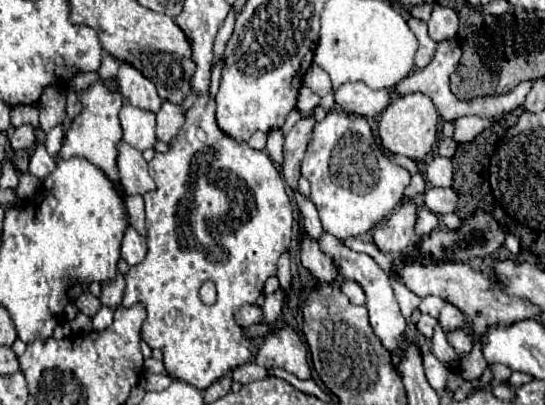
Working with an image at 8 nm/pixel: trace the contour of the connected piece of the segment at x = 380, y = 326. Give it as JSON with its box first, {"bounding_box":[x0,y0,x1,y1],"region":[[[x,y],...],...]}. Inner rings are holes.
{"bounding_box":[316,231,406,353],"region":[[[326,231],[320,235],[320,239],[316,243],[318,243],[320,251],[324,251],[326,255],[330,255],[334,259],[334,265],[338,267],[338,273],[344,279],[352,279],[352,281],[356,281],[364,289],[364,293],[366,293],[366,309],[370,313],[370,325],[374,329],[374,335],[382,341],[386,351],[396,353],[404,345],[404,339],[406,339],[404,337],[404,333],[406,333],[406,319],[402,317],[400,307],[396,303],[390,277],[378,267],[378,263],[370,255],[358,253],[358,251],[350,249],[348,245],[344,245],[344,241],[336,239],[334,235],[330,235]]]}

